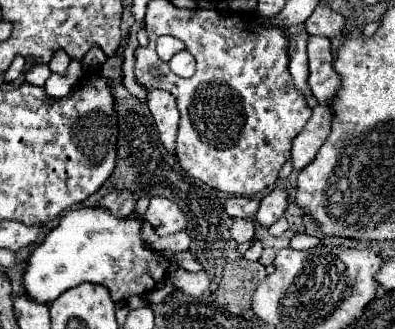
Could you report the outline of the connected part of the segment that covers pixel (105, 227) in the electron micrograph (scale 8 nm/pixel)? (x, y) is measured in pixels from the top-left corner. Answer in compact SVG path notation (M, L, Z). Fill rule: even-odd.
M102 207L68 211L58 227L32 251L24 271L26 295L40 303L52 303L80 283L98 283L110 289L116 303L124 303L130 297L146 297L162 283L166 269L160 253L144 243L142 225L144 221L140 217L118 219ZM152 263L156 263L156 271Z

